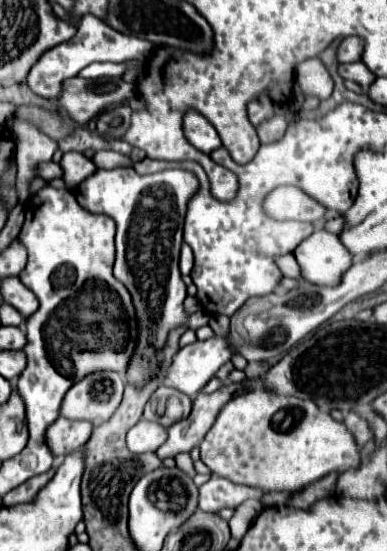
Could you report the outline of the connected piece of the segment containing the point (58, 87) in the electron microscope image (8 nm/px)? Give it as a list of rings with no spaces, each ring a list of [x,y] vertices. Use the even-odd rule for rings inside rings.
[[[83,16],[81,26],[77,28],[77,34],[71,40],[45,52],[45,56],[41,56],[41,60],[31,68],[31,72],[27,76],[27,84],[37,96],[47,98],[47,100],[49,98],[57,100],[61,96],[63,82],[77,76],[85,66],[89,66],[93,62],[117,62],[119,64],[119,62],[127,62],[127,60],[135,58],[145,62],[154,49],[154,45],[149,41],[135,38],[135,36],[125,36],[125,34],[113,30],[103,20],[97,20],[95,16]]]

